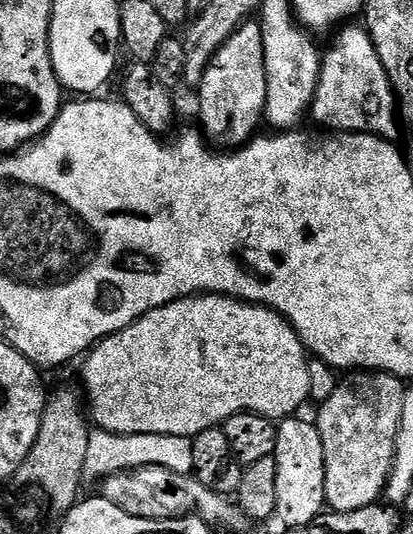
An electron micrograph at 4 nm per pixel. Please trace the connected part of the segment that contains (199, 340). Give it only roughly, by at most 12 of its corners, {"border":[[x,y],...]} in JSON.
{"border":[[166,303],[87,354],[97,430],[193,438],[310,401],[280,313]]}

